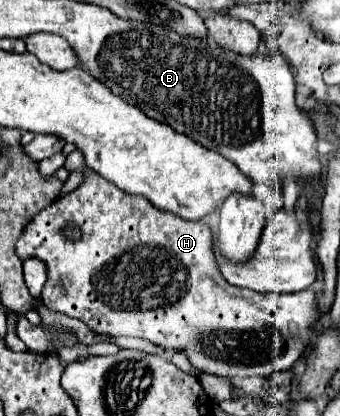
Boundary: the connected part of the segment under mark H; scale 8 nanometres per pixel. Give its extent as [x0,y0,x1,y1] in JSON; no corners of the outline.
[16,172,318,378]

